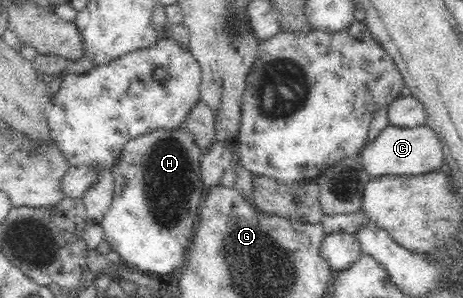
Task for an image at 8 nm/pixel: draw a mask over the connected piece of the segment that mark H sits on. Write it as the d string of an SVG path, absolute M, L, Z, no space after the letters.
M185 125L156 128L125 143L111 168L114 194L109 211L102 221L104 240L109 243L112 251L119 253L124 267L141 272L155 272L161 277L185 264L187 249L194 238L198 212L203 202L200 162L204 153L195 135Z

